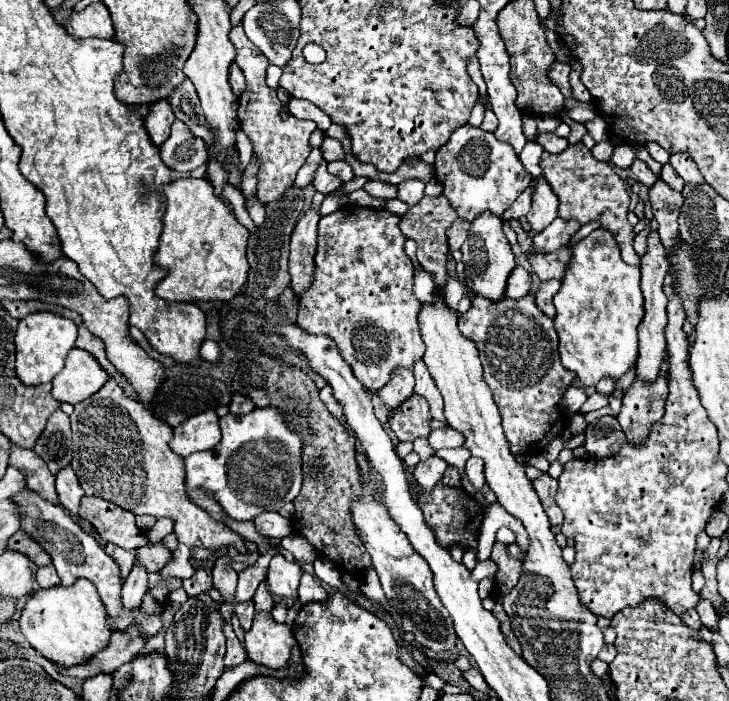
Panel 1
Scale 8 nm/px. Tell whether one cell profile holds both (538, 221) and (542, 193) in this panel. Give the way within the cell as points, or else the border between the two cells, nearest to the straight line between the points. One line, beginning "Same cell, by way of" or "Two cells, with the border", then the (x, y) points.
Same cell, by way of (544, 207)

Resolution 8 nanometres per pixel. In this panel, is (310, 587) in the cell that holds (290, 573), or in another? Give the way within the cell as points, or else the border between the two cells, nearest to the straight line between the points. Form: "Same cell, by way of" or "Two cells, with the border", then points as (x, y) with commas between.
Two cells, with the border (302, 570), (302, 579), (300, 580), (300, 585), (298, 588), (298, 600), (302, 602), (302, 605)

